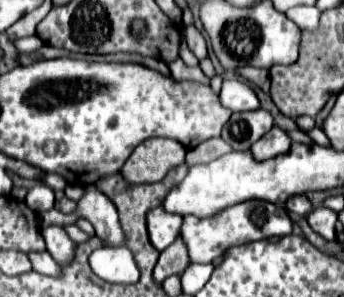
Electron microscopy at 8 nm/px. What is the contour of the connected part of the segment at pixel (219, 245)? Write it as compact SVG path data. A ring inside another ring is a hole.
M248 200L236 206L228 206L210 218L186 216L182 222L182 238L188 246L192 264L210 264L214 258L222 256L230 246L264 240L270 236L286 236L292 232L292 220L288 212L266 200Z

